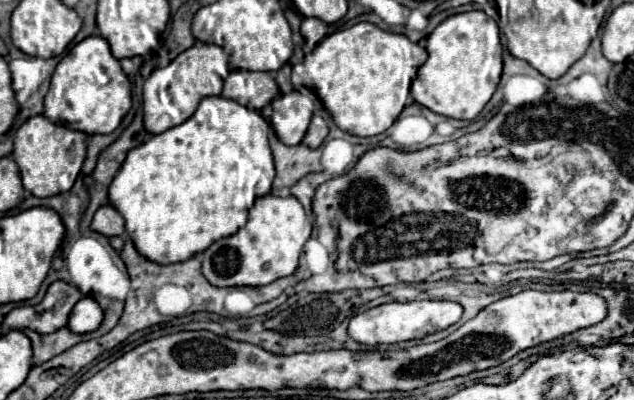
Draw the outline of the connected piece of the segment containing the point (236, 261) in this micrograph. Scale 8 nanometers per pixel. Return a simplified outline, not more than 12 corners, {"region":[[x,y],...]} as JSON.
{"region":[[263,195],[203,253],[215,287],[287,277],[311,235],[303,205]]}

